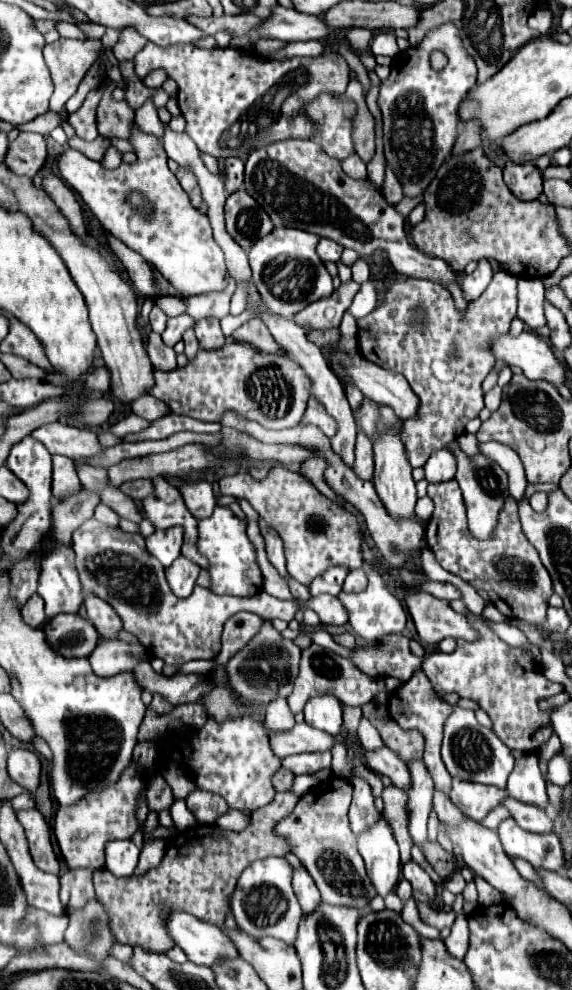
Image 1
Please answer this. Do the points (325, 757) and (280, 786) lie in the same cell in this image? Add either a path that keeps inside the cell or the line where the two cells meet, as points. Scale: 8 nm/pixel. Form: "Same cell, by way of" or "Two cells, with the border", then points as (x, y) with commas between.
Two cells, with the border (282, 767), (291, 769), (296, 775)

